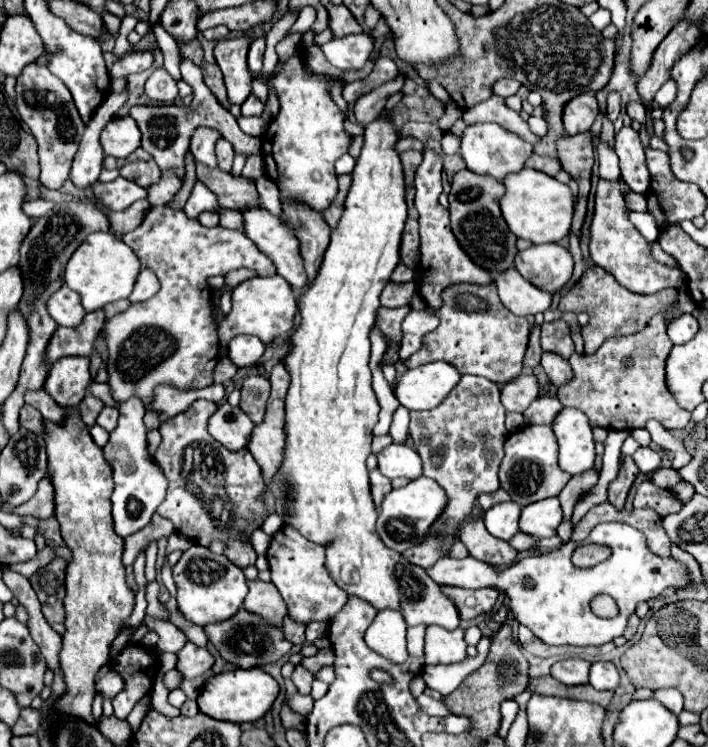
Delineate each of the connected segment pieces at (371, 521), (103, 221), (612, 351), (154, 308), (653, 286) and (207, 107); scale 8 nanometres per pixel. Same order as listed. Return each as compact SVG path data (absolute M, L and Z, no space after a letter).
M401 92L389 96L383 116L373 120L365 128L365 144L361 156L357 158L355 170L351 174L353 184L345 200L345 210L339 220L339 226L331 232L331 244L325 252L321 270L311 284L311 288L299 298L299 312L303 316L303 324L299 332L289 340L291 350L285 354L285 364L291 372L291 386L285 400L287 410L287 446L285 446L285 462L283 468L275 474L275 512L285 518L285 524L295 526L307 540L321 544L327 548L327 568L333 580L353 596L369 600L377 610L395 608L401 610L403 600L403 616L409 626L415 624L439 624L447 630L459 626L459 610L451 598L447 598L437 584L425 574L423 568L409 564L395 550L383 548L379 544L379 536L375 536L375 520L377 508L371 500L369 490L369 474L365 460L371 454L371 430L377 424L379 404L375 392L371 388L371 342L369 330L375 324L375 316L379 310L379 294L385 288L391 272L399 264L399 246L401 234L407 220L407 204L405 204L405 176L399 152L395 144L399 140L399 132L395 124L389 120L389 112L403 98Z
M65 200L65 202L59 202L47 216L37 218L37 222L31 226L29 234L25 236L23 246L19 248L19 256L21 256L19 270L21 270L21 278L23 278L23 296L19 300L17 310L29 326L29 346L27 346L27 354L23 360L19 384L17 384L15 392L5 400L3 410L1 410L3 424L9 434L15 434L19 430L17 418L19 418L21 406L25 404L23 392L27 388L41 388L45 384L49 368L51 368L45 352L47 352L47 344L49 344L53 332L57 330L57 322L47 312L47 300L51 298L51 294L55 294L63 286L63 272L65 272L65 266L67 266L71 254L91 232L109 232L107 216L101 210L97 210L91 202Z
M657 314L641 332L609 338L591 356L575 352L569 358L573 378L559 388L557 398L563 406L585 412L591 426L607 430L633 430L645 426L647 420L657 420L669 430L685 428L691 420L691 412L679 408L665 386L665 358L671 348L673 342L667 336L667 320L663 314Z
M153 206L145 214L141 226L127 232L123 242L139 256L141 264L151 268L159 282L161 290L145 300L131 304L125 312L113 316L107 322L107 348L109 348L109 386L113 388L113 396L117 402L125 402L131 396L139 396L145 404L151 402L151 392L155 384L167 382L175 384L177 388L205 388L213 384L213 368L219 358L219 338L215 322L211 320L211 296L213 290L207 284L207 278L216 275L225 275L237 268L251 268L259 276L275 274L275 264L265 262L265 254L259 254L255 244L241 232L229 230L223 226L207 228L201 226L199 220L187 218L183 210L175 210L169 206Z
M599 180L595 194L595 216L591 224L591 260L601 266L605 272L613 274L619 284L631 288L631 292L651 294L663 288L677 288L685 274L679 268L665 266L651 256L651 242L647 242L641 232L629 220L629 208L625 204L625 192L619 186L619 180Z
M179 58L181 60L181 76L183 80L193 88L193 102L189 106L133 106L131 114L143 134L143 144L141 148L145 152L149 152L155 160L155 164L161 168L161 172L173 170L181 180L185 180L185 152L189 150L189 140L191 140L191 132L195 128L207 127L219 130L223 134L225 140L229 140L235 148L235 152L251 156L255 152L261 152L261 140L253 138L249 134L245 134L235 122L235 116L223 108L215 94L205 86L203 76L201 76L201 68L195 66L189 58Z

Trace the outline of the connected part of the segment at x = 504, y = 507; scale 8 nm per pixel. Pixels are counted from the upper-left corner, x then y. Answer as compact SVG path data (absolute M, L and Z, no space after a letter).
M515 502L495 504L485 512L485 526L495 538L509 540L519 530L519 514L521 506Z

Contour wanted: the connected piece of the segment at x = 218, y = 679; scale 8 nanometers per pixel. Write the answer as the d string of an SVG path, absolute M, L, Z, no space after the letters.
M251 668L251 670L229 670L229 672L221 672L217 676L211 676L205 686L199 692L197 704L199 710L215 720L227 720L227 722L255 722L259 718L263 718L275 698L279 696L279 684L273 676L269 676L265 670L261 668Z

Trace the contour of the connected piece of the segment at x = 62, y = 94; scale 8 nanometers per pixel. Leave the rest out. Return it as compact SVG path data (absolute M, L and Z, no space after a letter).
M31 62L23 68L21 76L17 78L15 86L15 102L23 122L31 128L37 144L39 144L39 158L41 158L41 184L49 190L59 190L63 182L69 178L71 162L81 142L85 124L75 108L71 92L67 86L55 78L47 66Z

